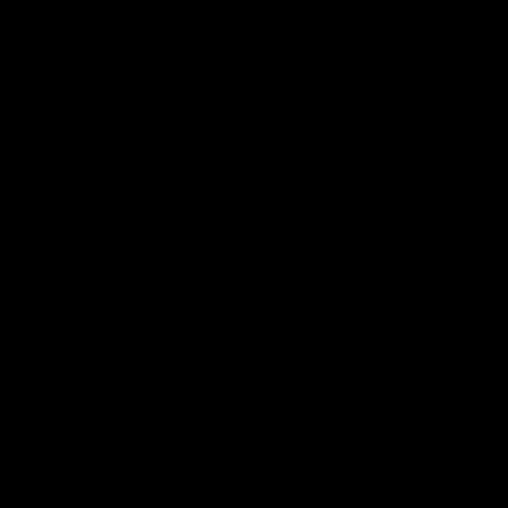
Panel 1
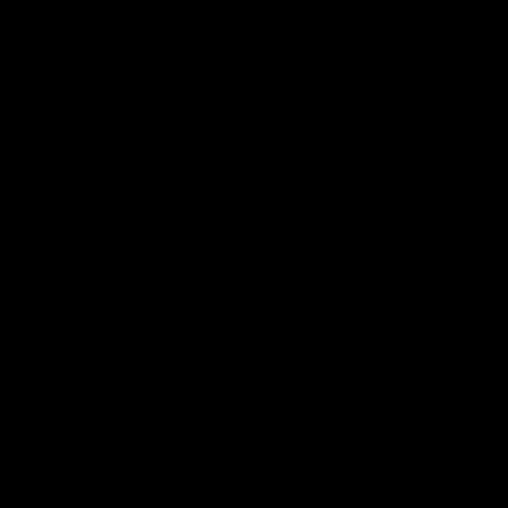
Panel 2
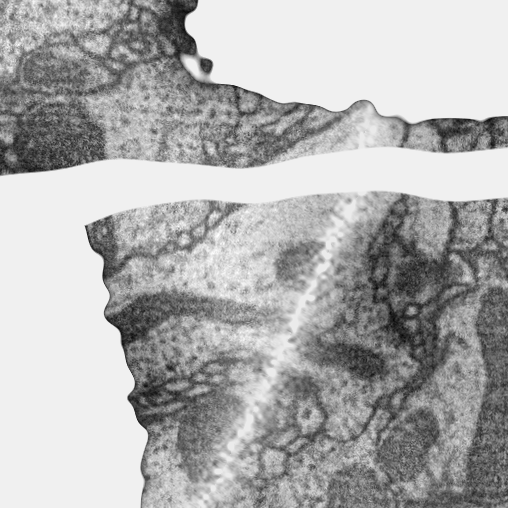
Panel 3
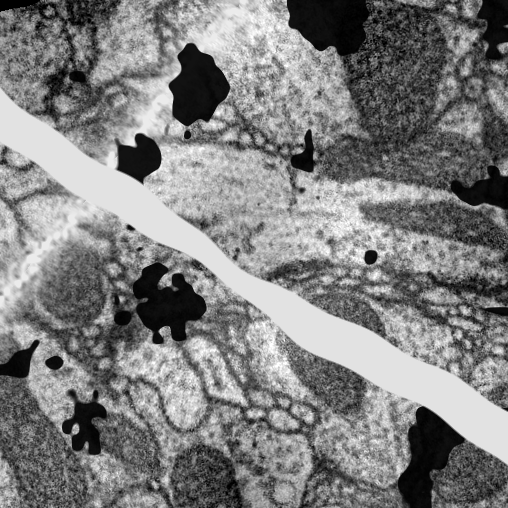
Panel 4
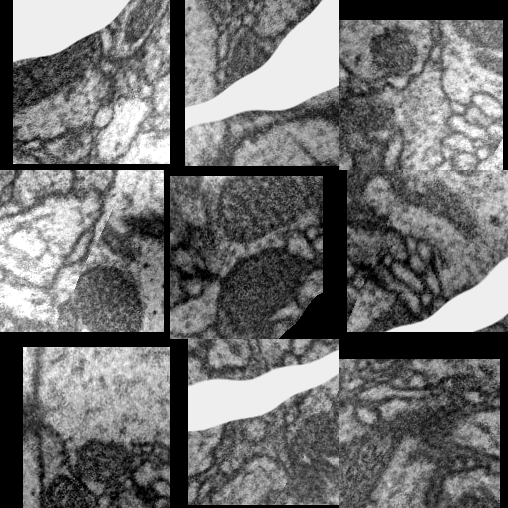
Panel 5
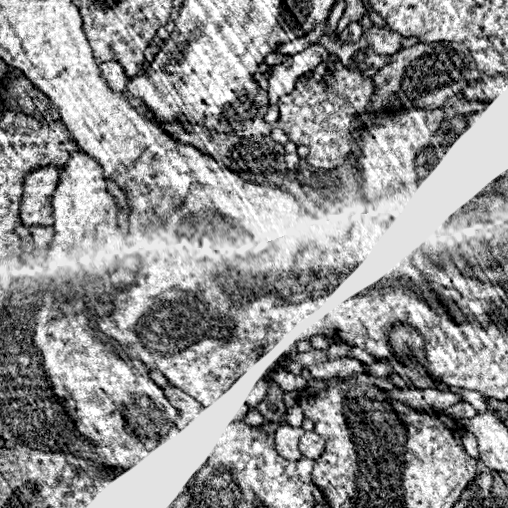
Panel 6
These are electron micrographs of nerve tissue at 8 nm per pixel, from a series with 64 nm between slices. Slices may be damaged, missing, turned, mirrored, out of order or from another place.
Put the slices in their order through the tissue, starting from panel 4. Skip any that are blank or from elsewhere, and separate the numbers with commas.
4, 3, 6, 5

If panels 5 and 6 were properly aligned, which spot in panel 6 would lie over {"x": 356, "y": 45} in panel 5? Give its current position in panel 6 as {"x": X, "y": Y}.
{"x": 122, "y": 448}

